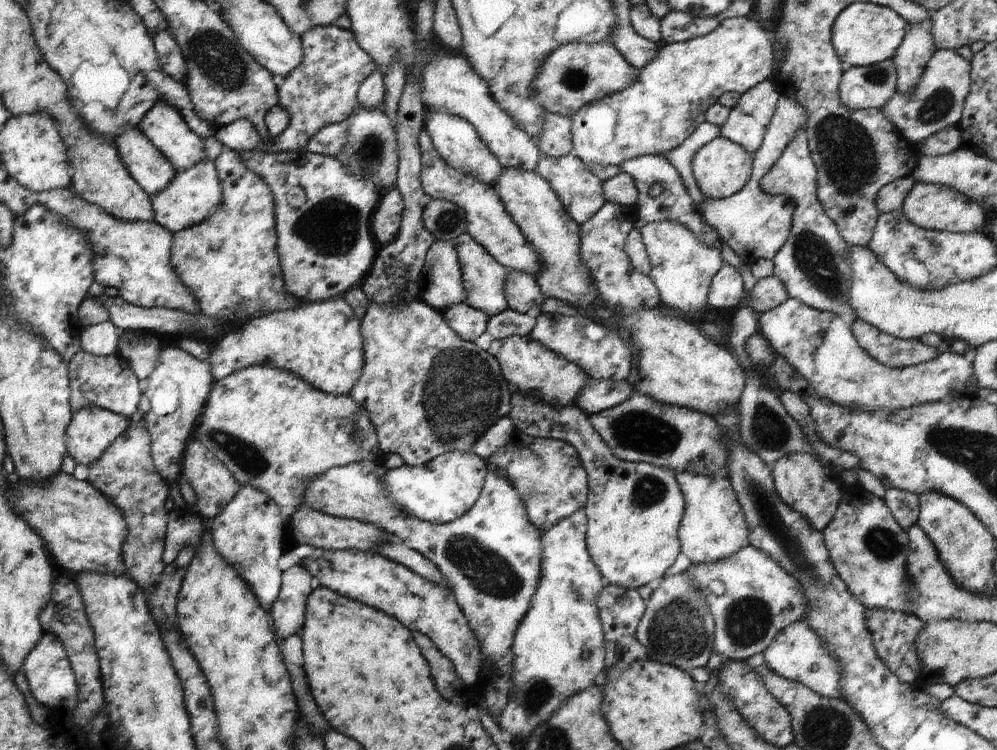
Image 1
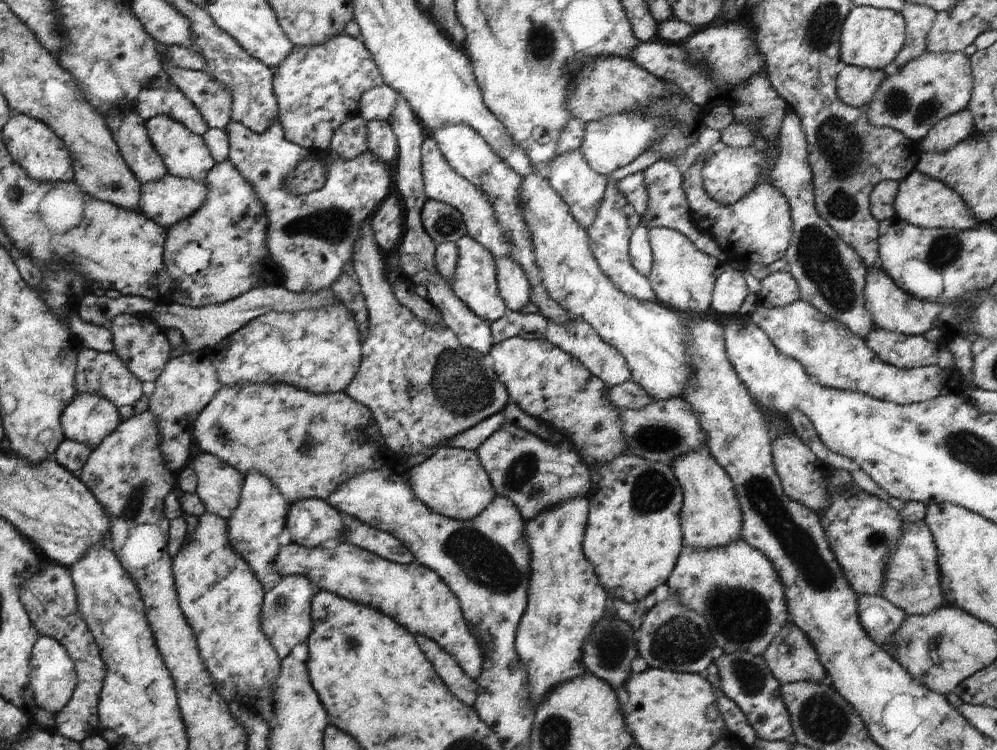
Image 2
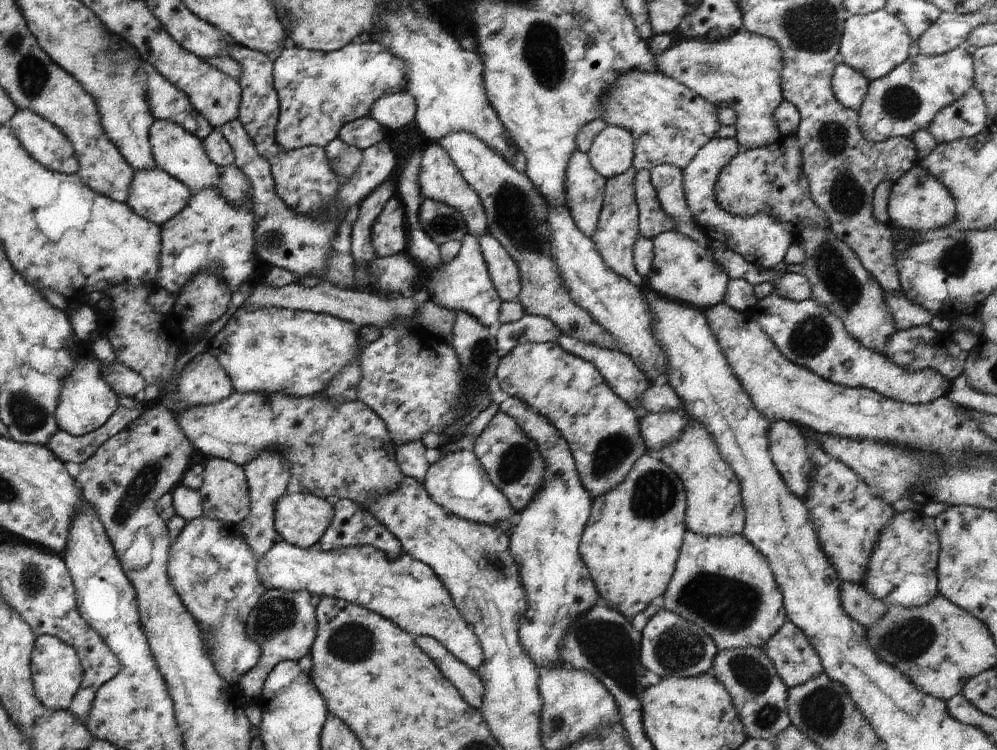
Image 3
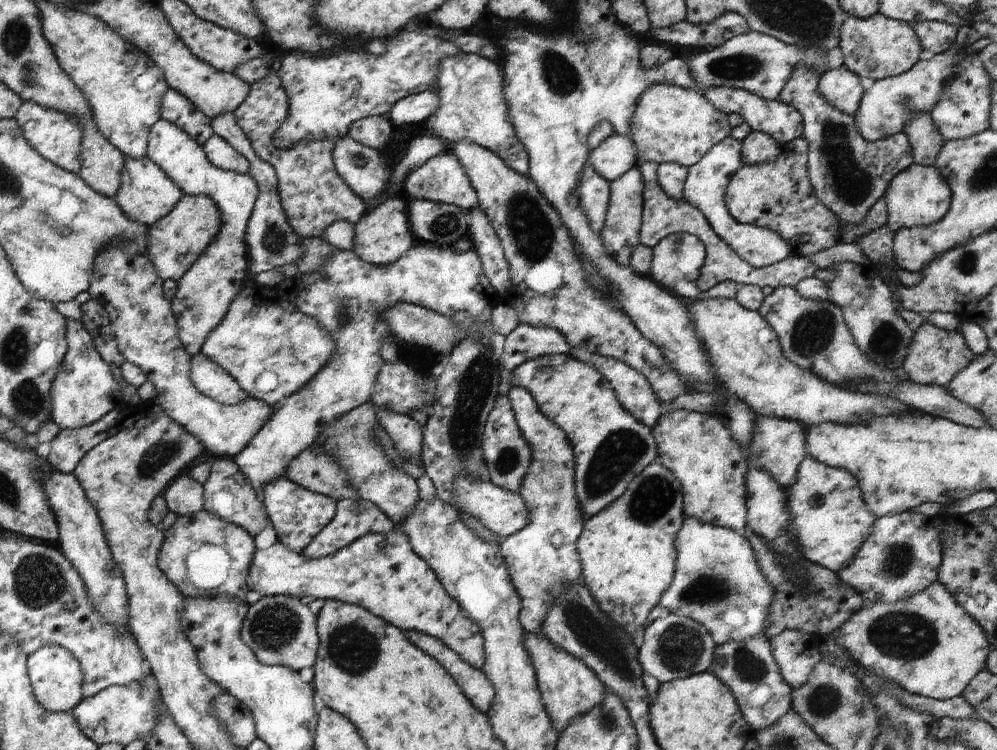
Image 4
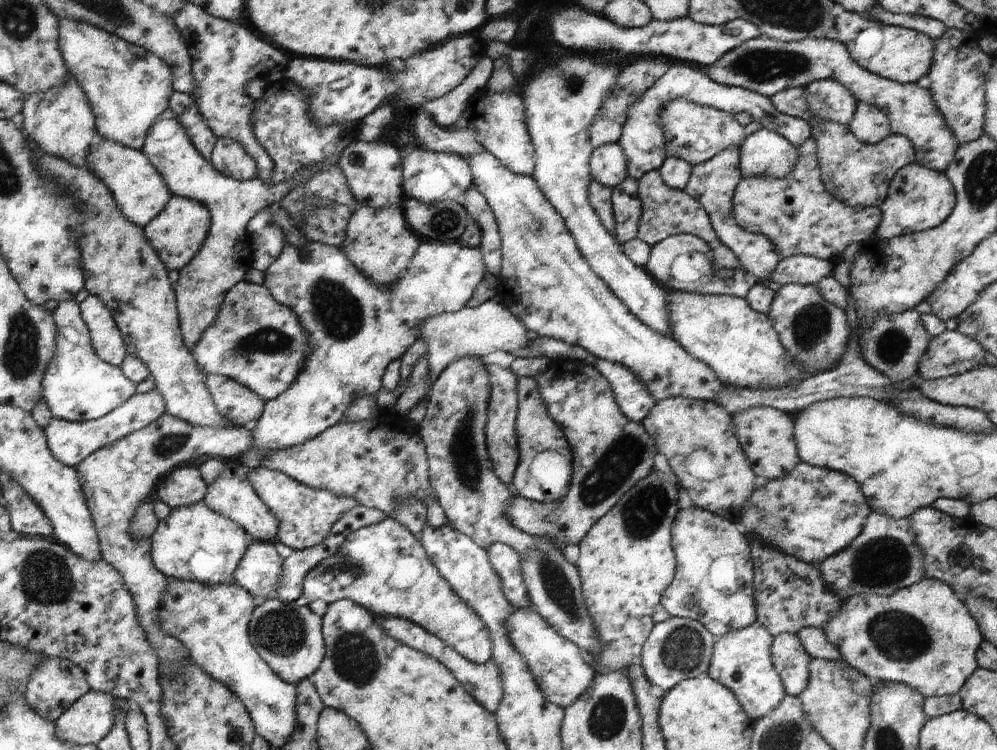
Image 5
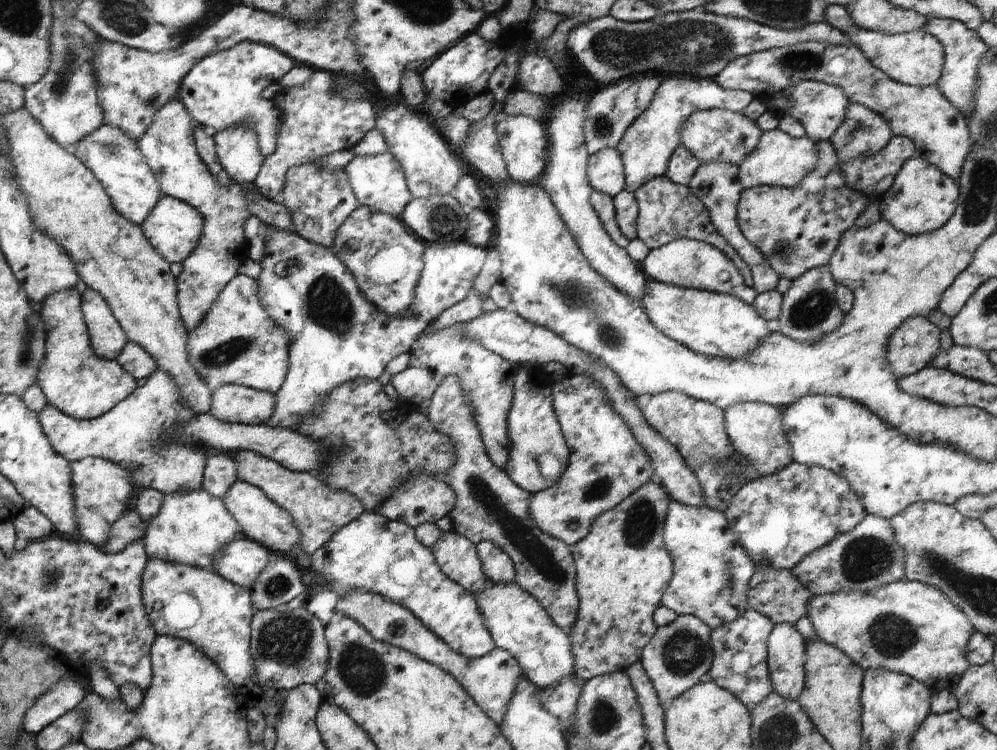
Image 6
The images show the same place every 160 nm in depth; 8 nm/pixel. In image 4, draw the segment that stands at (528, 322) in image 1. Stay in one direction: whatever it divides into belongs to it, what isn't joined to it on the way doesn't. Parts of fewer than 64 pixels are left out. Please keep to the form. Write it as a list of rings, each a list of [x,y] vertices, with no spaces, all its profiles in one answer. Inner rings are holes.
[[[518,324],[506,334],[501,356],[504,368],[511,372],[525,360],[540,356],[569,355],[570,348],[564,336],[556,330]]]

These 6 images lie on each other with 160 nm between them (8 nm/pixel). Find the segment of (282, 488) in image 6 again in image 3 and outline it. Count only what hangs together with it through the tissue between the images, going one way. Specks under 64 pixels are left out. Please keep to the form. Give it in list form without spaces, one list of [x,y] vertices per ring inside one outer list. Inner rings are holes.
[[[305,490],[285,494],[274,502],[274,529],[282,540],[309,549],[332,518],[332,508],[323,496]]]

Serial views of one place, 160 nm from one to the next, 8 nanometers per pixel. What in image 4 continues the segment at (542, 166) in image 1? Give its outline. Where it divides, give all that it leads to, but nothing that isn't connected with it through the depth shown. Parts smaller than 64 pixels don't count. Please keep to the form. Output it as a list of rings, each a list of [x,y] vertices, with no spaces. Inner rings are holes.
[[[588,162],[584,164],[578,186],[579,202],[591,230],[598,233],[604,227],[609,198],[608,186],[609,183]]]

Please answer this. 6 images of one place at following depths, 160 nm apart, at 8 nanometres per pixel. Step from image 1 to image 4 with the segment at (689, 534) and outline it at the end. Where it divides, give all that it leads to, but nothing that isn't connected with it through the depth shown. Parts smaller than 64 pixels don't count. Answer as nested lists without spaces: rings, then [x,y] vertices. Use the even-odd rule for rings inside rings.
[[[675,409],[660,414],[650,429],[656,444],[656,462],[670,470],[680,484],[684,516],[696,518],[702,523],[741,531],[746,526],[744,482],[748,468],[740,446],[732,439],[722,421],[707,413]]]

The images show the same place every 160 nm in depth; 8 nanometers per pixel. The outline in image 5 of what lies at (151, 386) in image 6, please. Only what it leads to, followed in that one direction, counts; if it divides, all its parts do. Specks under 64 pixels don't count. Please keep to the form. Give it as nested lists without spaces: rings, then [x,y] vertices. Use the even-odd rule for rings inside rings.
[[[157,390],[145,392],[144,394],[133,394],[131,398],[127,398],[123,404],[119,404],[115,409],[111,410],[105,416],[101,416],[95,420],[85,422],[67,422],[59,420],[59,418],[51,418],[49,424],[42,430],[46,446],[51,456],[61,464],[74,468],[77,464],[84,460],[103,446],[109,446],[113,442],[120,440],[123,436],[127,436],[131,432],[148,426],[153,420],[156,420],[164,414],[163,400],[157,394]],[[185,464],[171,470],[157,484],[157,498],[170,509],[191,506],[203,501],[206,485],[193,466]]]

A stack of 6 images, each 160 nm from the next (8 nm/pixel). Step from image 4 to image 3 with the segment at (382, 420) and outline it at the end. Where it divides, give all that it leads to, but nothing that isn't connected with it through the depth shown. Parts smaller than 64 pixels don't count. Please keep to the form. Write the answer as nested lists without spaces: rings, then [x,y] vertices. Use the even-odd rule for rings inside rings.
[[[420,440],[394,444],[394,461],[405,477],[411,477],[421,486],[423,484],[428,462],[425,460],[426,448]]]

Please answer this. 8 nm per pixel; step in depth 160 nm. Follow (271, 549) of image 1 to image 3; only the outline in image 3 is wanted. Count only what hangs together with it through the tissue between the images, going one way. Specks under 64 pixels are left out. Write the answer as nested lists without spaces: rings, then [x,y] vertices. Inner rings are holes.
[[[259,451],[251,460],[242,466],[242,472],[246,478],[248,488],[249,512],[238,524],[238,533],[242,535],[251,552],[259,557],[275,542],[274,529],[274,502],[285,492],[285,485],[289,480],[290,472],[288,464],[277,451]]]

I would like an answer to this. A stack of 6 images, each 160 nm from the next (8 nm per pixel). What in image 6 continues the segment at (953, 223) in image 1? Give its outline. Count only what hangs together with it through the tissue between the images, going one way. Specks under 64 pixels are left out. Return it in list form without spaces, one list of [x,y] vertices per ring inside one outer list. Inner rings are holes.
[[[914,157],[902,164],[891,186],[877,197],[877,206],[881,221],[888,222],[904,235],[917,236],[943,226],[954,213],[957,197],[958,188],[954,180],[925,159]]]

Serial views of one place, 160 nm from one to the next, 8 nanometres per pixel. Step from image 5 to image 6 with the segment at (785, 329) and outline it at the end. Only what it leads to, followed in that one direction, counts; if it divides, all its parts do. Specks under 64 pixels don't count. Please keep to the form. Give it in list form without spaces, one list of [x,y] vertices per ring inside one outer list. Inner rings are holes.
[[[826,266],[809,269],[790,281],[790,287],[782,296],[779,316],[772,324],[773,329],[800,343],[812,343],[823,335],[828,335],[841,324],[844,315],[833,294],[836,284]]]

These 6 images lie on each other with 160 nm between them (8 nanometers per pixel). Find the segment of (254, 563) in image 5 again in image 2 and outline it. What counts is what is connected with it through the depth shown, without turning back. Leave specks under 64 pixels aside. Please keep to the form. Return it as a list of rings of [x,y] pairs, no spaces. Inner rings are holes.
[[[338,542],[334,548],[321,547],[305,548],[295,543],[279,546],[275,557],[276,571],[281,577],[289,575],[306,578],[316,591],[325,591],[336,594],[341,598],[350,600],[360,605],[367,605],[385,616],[391,617],[413,636],[423,635],[434,640],[455,662],[469,678],[475,680],[482,673],[483,657],[477,639],[462,617],[458,600],[449,590],[449,587],[430,568],[417,561],[411,564],[401,564],[379,558],[372,552],[363,550],[347,542]]]

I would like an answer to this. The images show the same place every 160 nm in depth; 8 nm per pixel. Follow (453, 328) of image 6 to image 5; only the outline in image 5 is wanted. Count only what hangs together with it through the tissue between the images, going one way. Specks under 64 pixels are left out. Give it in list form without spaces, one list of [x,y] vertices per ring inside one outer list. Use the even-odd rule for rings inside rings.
[[[487,365],[487,380],[489,380],[491,390],[489,390],[486,424],[484,427],[484,444],[492,465],[493,475],[501,484],[511,488],[511,478],[519,460],[517,438],[514,430],[517,409],[516,377],[511,374],[509,369],[501,369],[496,365]]]

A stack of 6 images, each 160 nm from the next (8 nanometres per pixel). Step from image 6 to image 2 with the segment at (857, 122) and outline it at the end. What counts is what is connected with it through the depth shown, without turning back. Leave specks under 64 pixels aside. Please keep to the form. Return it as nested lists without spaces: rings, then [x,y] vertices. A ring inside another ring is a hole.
[[[921,53],[916,59],[888,72],[873,98],[863,107],[867,122],[896,130],[919,142],[936,122],[966,108],[972,89],[970,60],[963,53]]]

